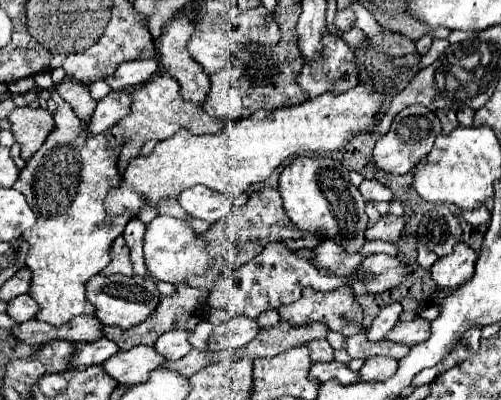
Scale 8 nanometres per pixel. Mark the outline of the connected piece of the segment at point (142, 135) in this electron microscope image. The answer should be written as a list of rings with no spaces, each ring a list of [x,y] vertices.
[[[156,76],[154,80],[146,82],[144,86],[138,86],[136,90],[132,90],[132,98],[134,98],[134,104],[130,108],[130,114],[112,128],[112,134],[116,134],[112,140],[122,138],[126,142],[118,156],[120,174],[126,170],[130,160],[140,154],[142,146],[148,140],[158,140],[158,142],[166,140],[172,134],[176,134],[180,128],[186,128],[192,134],[218,134],[222,130],[222,126],[228,126],[226,122],[208,116],[200,104],[192,104],[192,102],[184,100],[180,96],[180,86],[170,76]]]

